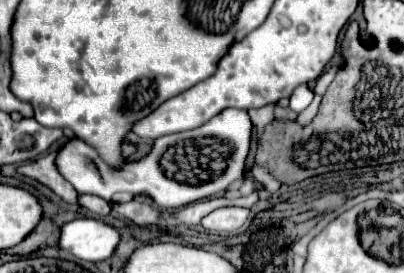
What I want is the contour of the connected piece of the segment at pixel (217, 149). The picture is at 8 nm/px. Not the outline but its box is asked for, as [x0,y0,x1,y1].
[56,108,252,210]

